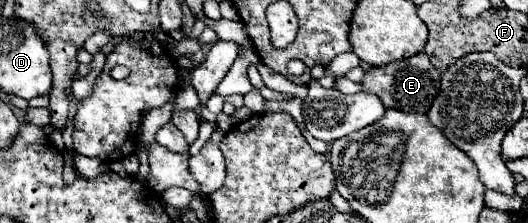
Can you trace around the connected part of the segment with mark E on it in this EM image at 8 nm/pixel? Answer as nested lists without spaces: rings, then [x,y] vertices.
[[[419,52],[401,62],[391,62],[387,66],[369,68],[365,72],[365,78],[361,84],[363,84],[365,92],[379,96],[381,102],[385,104],[385,108],[395,108],[395,110],[413,112],[413,114],[427,114],[439,92],[441,74],[429,62],[429,56],[425,52]]]

